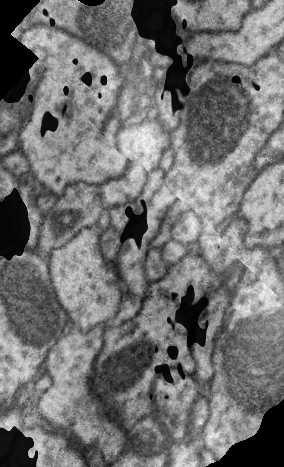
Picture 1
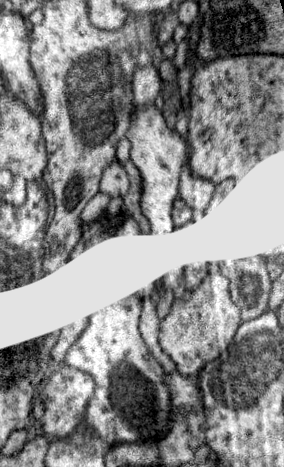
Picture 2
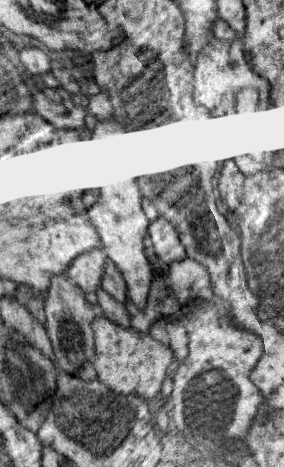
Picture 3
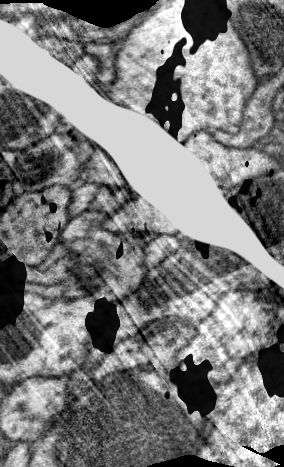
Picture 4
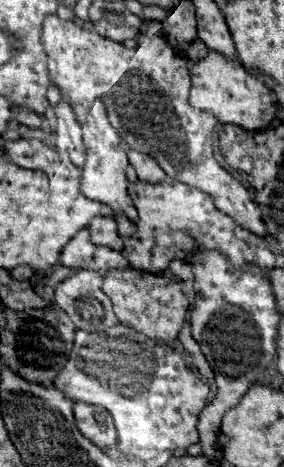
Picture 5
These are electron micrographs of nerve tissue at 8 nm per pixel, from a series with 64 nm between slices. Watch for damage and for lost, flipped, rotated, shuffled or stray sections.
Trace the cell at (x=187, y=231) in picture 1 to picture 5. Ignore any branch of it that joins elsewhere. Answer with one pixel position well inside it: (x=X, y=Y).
(x=148, y=169)

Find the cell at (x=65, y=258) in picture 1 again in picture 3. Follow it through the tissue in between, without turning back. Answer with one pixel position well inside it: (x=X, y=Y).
(x=135, y=363)

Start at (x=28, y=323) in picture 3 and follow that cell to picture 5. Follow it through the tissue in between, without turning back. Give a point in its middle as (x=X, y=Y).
(x=20, y=294)

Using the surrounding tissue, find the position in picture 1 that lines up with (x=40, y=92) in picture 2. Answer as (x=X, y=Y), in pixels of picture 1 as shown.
(x=266, y=148)

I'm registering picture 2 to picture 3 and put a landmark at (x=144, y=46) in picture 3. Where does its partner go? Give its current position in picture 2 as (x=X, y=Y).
(x=75, y=64)

